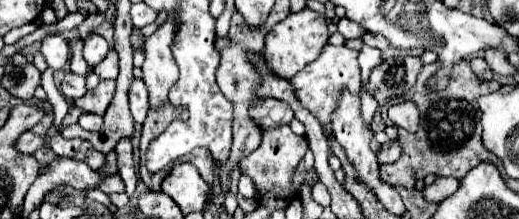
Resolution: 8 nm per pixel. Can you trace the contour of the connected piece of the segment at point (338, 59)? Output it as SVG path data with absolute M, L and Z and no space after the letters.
M327 44L317 60L307 64L301 72L297 72L291 78L291 84L295 88L295 94L297 94L299 102L305 108L309 108L313 112L313 116L319 118L319 122L323 126L329 124L329 120L331 120L331 112L335 108L337 94L339 94L341 88L347 88L353 94L359 94L359 90L361 90L361 70L359 70L357 54L359 54L357 50L351 50L347 46L331 46L331 44Z

